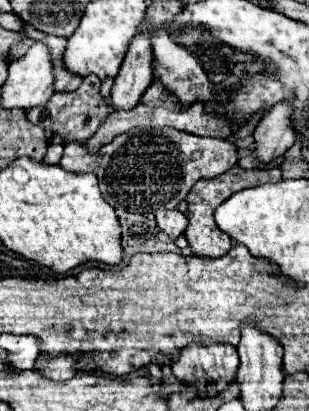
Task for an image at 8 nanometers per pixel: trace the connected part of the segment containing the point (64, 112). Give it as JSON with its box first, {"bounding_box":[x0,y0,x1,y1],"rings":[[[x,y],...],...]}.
{"bounding_box":[28,75,110,143],"rings":[[[94,75],[84,77],[78,91],[54,93],[44,107],[28,109],[28,119],[46,131],[46,139],[50,143],[68,143],[68,141],[84,143],[96,133],[96,129],[104,123],[106,115],[110,113],[110,105],[106,103],[108,99],[102,97],[100,85],[102,85],[102,81],[98,77],[94,77]]]}

